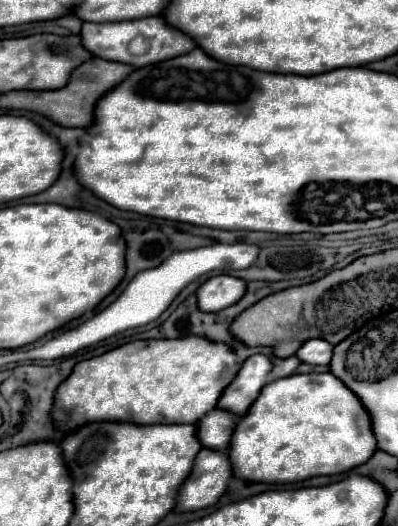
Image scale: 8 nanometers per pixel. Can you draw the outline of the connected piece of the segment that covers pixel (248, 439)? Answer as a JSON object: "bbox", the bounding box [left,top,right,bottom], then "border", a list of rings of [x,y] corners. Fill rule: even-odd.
{"bbox":[228,373,376,483],"border":[[[308,373],[308,375],[290,375],[268,383],[256,403],[236,425],[232,443],[228,449],[234,475],[246,481],[262,483],[296,483],[316,475],[338,475],[346,473],[362,463],[366,463],[376,451],[376,439],[370,431],[370,415],[358,397],[346,389],[340,379],[328,373]]]}

